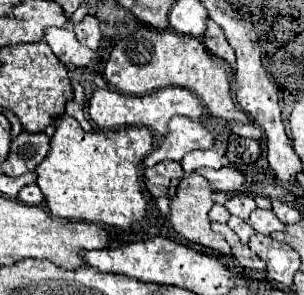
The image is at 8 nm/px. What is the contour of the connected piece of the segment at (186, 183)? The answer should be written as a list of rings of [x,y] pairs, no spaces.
[[[192,173],[188,177],[184,177],[178,185],[178,191],[176,191],[176,197],[170,199],[170,223],[172,227],[176,229],[176,233],[180,233],[182,237],[186,237],[188,241],[192,243],[198,243],[198,245],[204,245],[204,247],[210,247],[218,253],[230,253],[230,245],[224,241],[224,237],[216,235],[212,229],[210,229],[210,219],[208,219],[208,211],[212,209],[212,187],[208,185],[208,181],[204,181],[202,175],[198,173]]]

